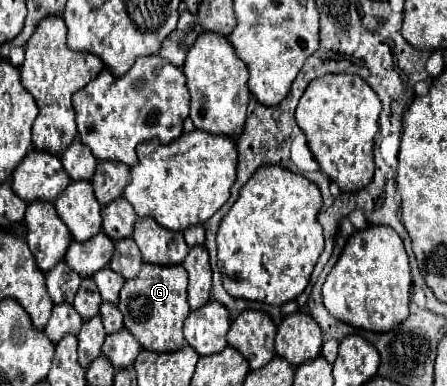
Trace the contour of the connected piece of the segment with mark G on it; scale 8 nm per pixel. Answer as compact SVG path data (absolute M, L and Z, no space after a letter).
M142 265L136 279L128 279L120 291L118 309L124 315L124 327L140 341L144 349L156 353L178 351L184 343L182 325L190 313L186 301L188 275L182 265Z

